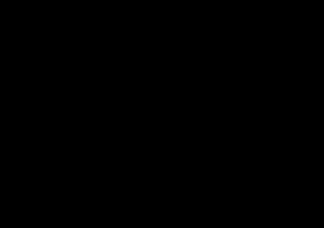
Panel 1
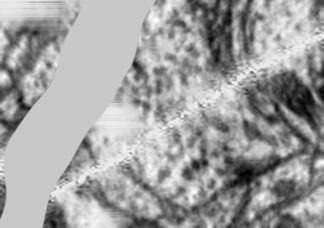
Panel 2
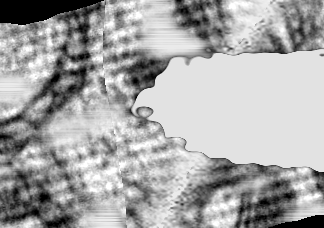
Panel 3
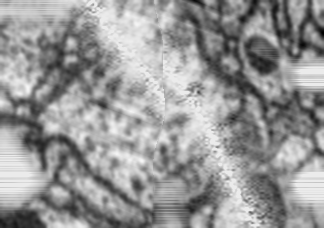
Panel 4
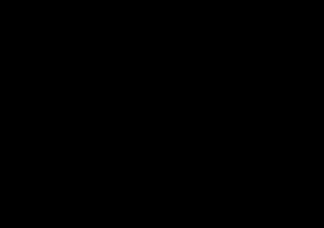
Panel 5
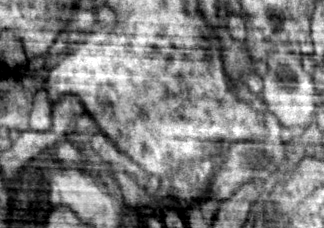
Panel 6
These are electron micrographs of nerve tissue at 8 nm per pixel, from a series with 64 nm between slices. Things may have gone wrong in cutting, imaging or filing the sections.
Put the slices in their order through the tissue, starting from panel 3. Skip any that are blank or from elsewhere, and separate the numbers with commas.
3, 2, 4, 6

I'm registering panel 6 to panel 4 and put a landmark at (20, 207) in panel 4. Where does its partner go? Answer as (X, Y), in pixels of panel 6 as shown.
(26, 162)

